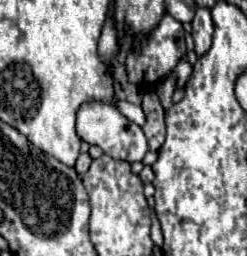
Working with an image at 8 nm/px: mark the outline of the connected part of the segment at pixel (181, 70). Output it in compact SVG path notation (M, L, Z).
M181 60L177 66L175 66L175 70L173 70L173 74L177 76L177 86L185 86L187 84L187 80L189 80L189 76L191 76L191 64L187 62L187 60Z

